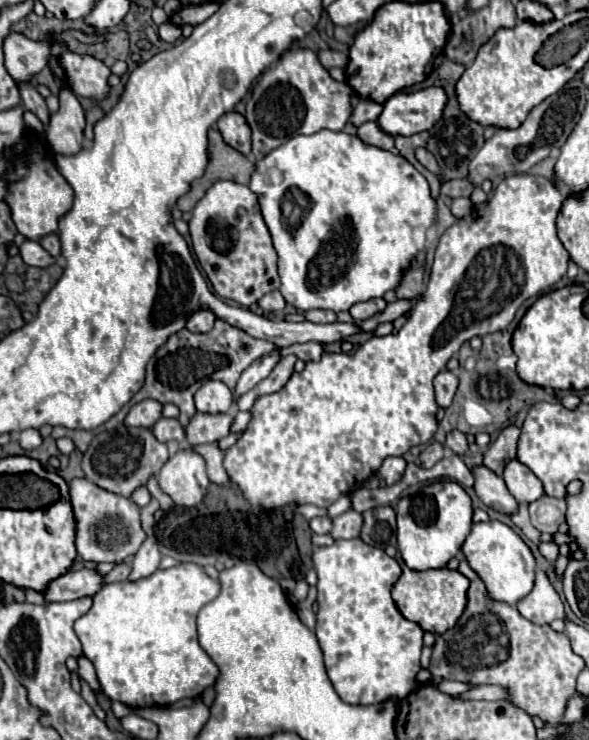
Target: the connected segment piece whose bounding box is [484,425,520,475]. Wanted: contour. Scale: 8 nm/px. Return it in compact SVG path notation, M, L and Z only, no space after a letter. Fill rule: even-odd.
M508 425L500 431L498 439L492 441L486 451L484 451L484 465L488 469L494 469L494 473L502 475L502 465L506 465L506 461L516 457L516 445L518 445L518 437L520 437L520 429L516 425Z

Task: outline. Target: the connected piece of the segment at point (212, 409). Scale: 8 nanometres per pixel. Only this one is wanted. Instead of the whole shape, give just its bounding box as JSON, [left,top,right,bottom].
[194,381,232,413]

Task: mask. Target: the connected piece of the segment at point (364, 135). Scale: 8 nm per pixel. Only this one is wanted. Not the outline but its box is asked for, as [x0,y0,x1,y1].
[358,121,394,149]

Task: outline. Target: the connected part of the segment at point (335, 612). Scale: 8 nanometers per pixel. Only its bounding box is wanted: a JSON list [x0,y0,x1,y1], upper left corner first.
[314,539,424,705]

